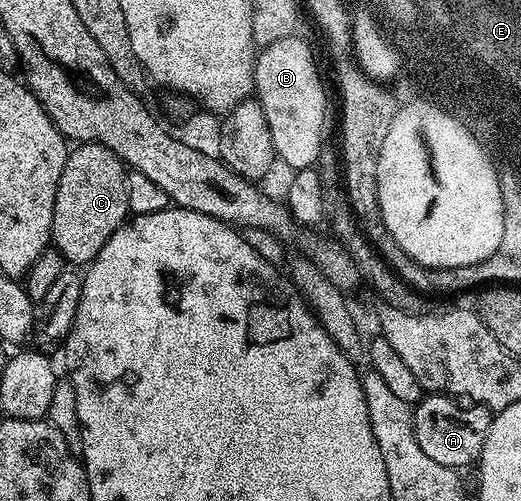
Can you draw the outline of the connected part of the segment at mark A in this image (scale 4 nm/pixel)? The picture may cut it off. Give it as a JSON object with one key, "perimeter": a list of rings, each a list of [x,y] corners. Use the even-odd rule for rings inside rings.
{"perimeter":[[[445,393],[426,394],[421,402],[413,407],[413,432],[415,433],[415,443],[419,445],[419,449],[423,449],[423,453],[427,453],[427,457],[431,457],[431,461],[444,467],[462,469],[461,467],[469,467],[472,463],[474,466],[480,460],[483,445],[487,441],[487,433],[491,429],[494,412],[490,411],[488,407],[480,405],[460,407],[457,403],[460,402],[454,401]]]}

